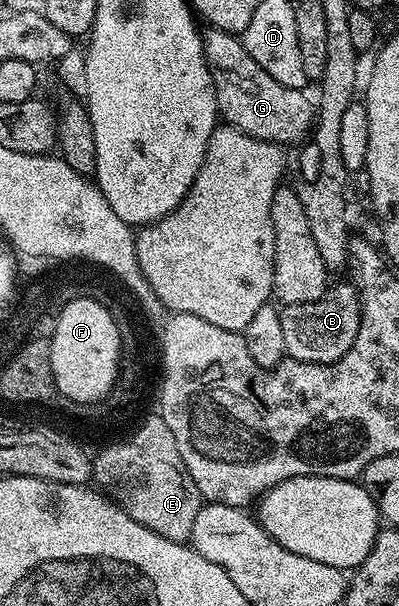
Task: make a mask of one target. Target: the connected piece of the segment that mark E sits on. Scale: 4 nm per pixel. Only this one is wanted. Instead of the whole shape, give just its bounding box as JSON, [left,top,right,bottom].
[93,415,205,542]

